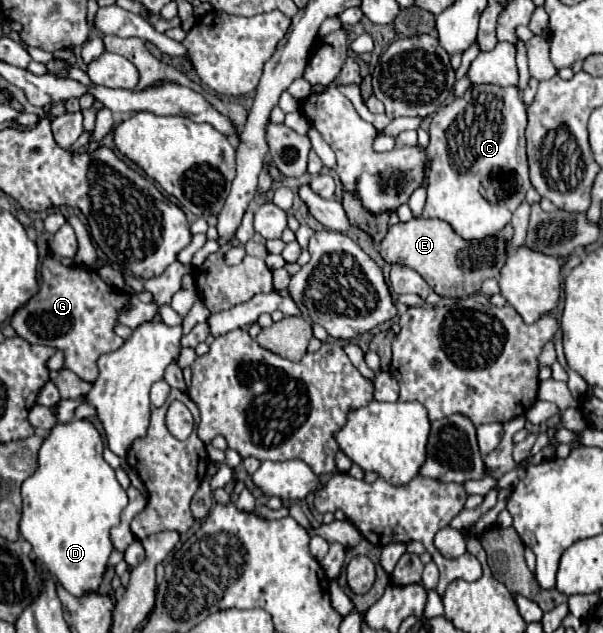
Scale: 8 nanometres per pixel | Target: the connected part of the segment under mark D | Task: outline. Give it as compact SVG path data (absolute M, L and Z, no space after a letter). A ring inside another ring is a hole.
M75 420L69 424L55 426L39 448L39 468L21 486L23 498L23 518L19 524L21 536L31 544L33 556L55 576L61 586L75 598L85 598L97 592L107 560L113 552L111 528L119 524L121 510L127 506L127 494L115 478L115 470L103 460L103 440L99 432L87 420Z

